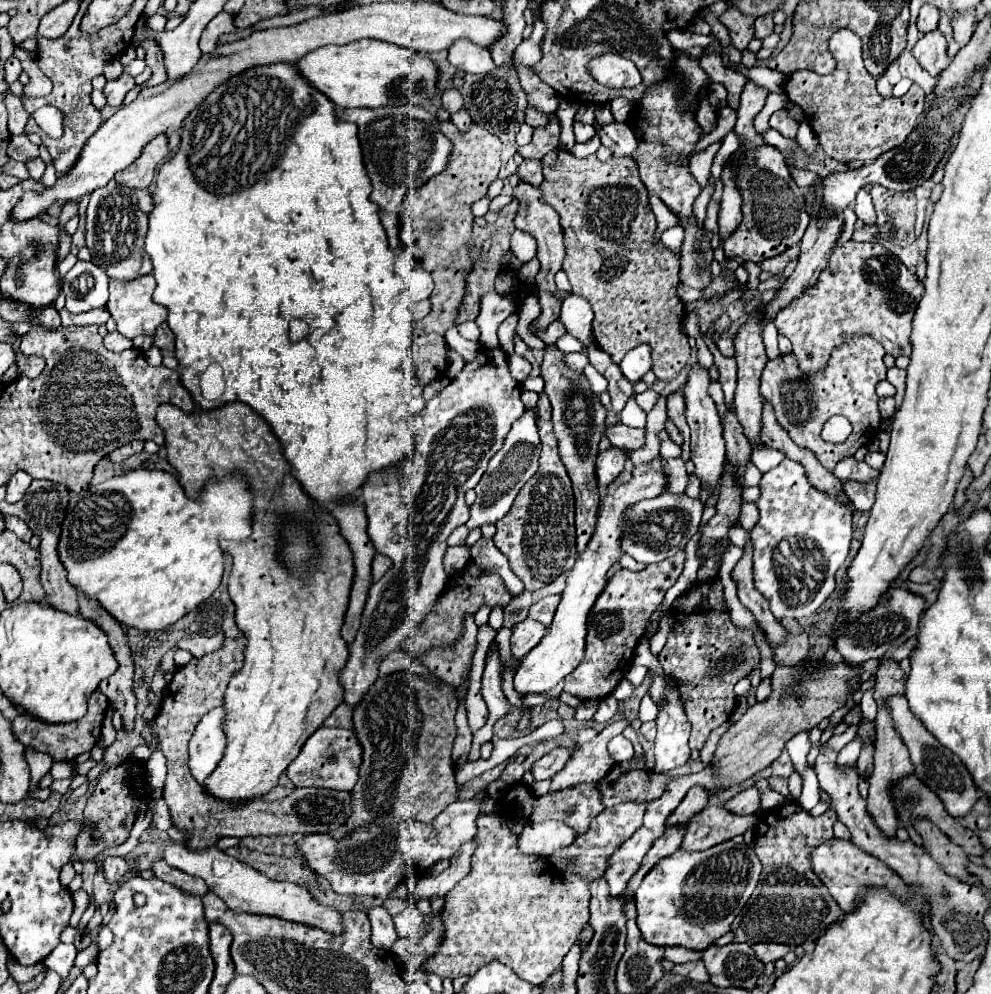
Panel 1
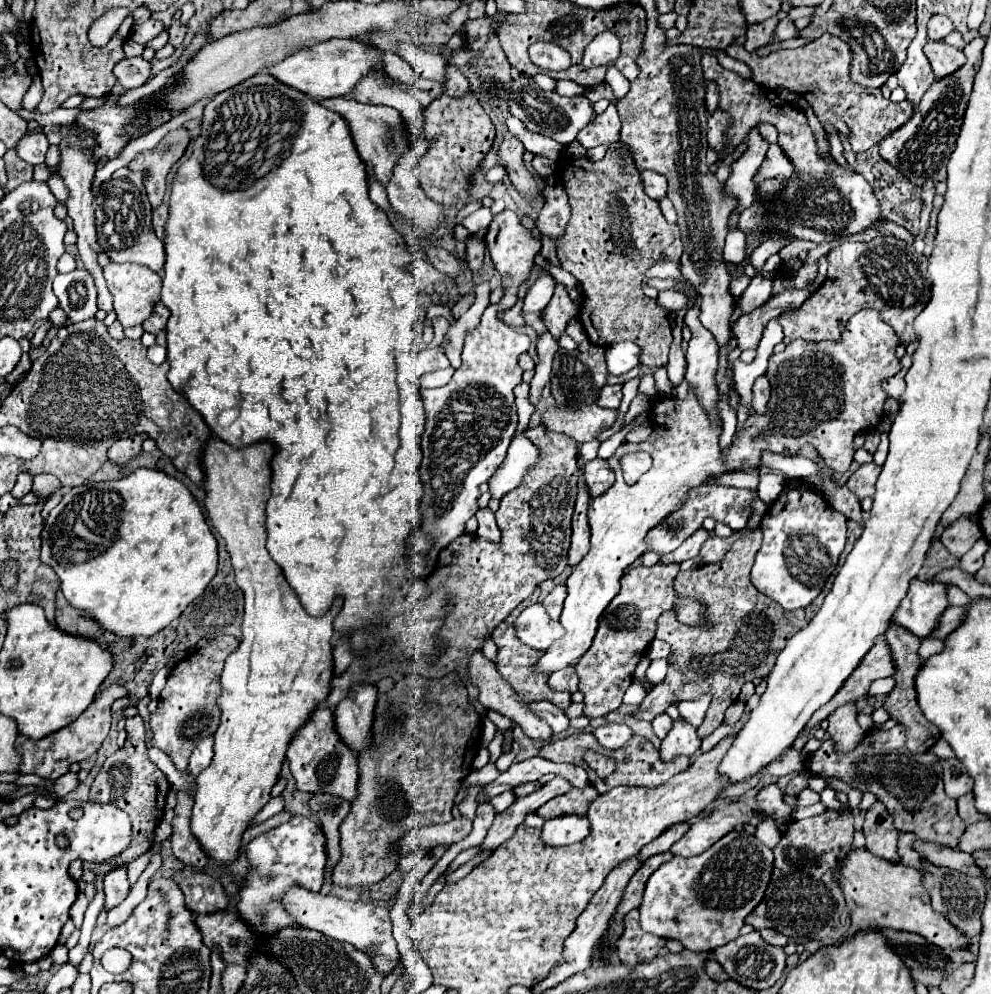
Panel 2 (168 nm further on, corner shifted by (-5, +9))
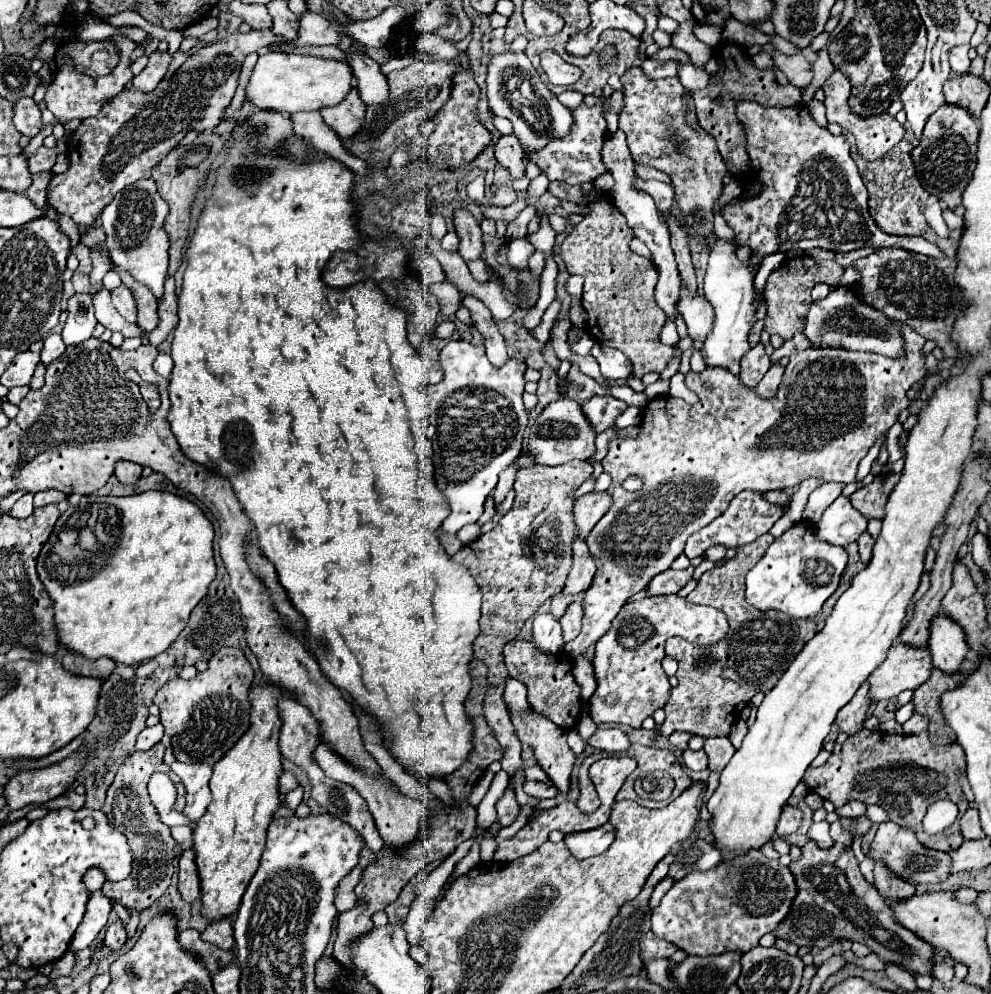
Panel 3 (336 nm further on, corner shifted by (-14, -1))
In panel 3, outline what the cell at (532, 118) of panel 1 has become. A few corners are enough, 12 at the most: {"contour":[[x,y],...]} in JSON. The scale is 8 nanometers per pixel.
{"contour":[[524,53],[492,57],[486,95],[524,147],[566,135],[566,109]]}

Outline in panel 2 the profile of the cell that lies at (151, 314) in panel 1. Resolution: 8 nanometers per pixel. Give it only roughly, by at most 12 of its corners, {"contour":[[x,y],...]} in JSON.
{"contour":[[125,263],[103,269],[121,325],[147,321],[161,277]]}

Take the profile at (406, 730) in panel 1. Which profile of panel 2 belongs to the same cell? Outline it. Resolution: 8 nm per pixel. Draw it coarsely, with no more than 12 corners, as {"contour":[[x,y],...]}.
{"contour":[[455,675],[377,697],[333,883],[395,871],[405,829],[453,819],[481,749]]}

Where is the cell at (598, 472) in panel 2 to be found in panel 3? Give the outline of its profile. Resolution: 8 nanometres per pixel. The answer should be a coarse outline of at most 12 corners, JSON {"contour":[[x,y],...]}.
{"contour":[[588,493],[574,503],[576,537],[586,539],[610,509],[610,495]]}

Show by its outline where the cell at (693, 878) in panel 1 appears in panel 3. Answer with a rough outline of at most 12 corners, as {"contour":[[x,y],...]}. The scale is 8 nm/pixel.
{"contour":[[762,851],[672,885],[652,931],[688,955],[750,951],[790,913]]}

